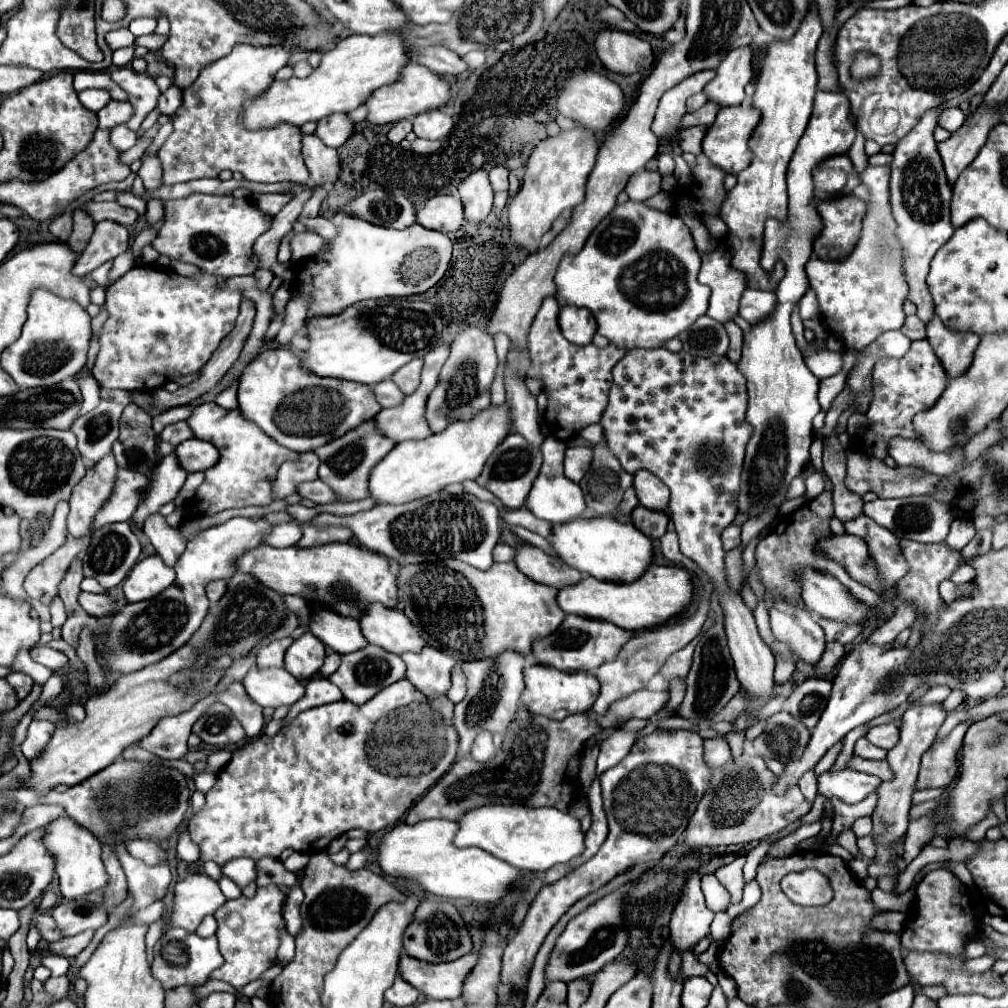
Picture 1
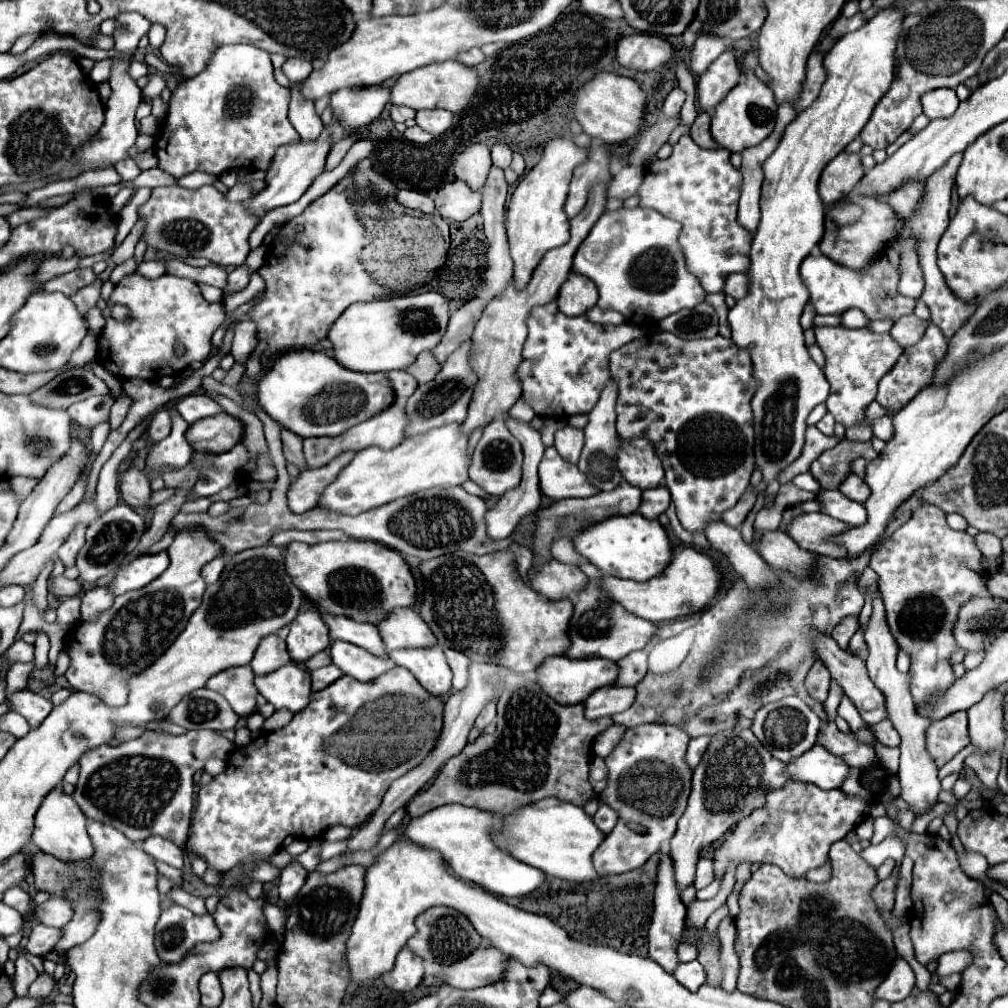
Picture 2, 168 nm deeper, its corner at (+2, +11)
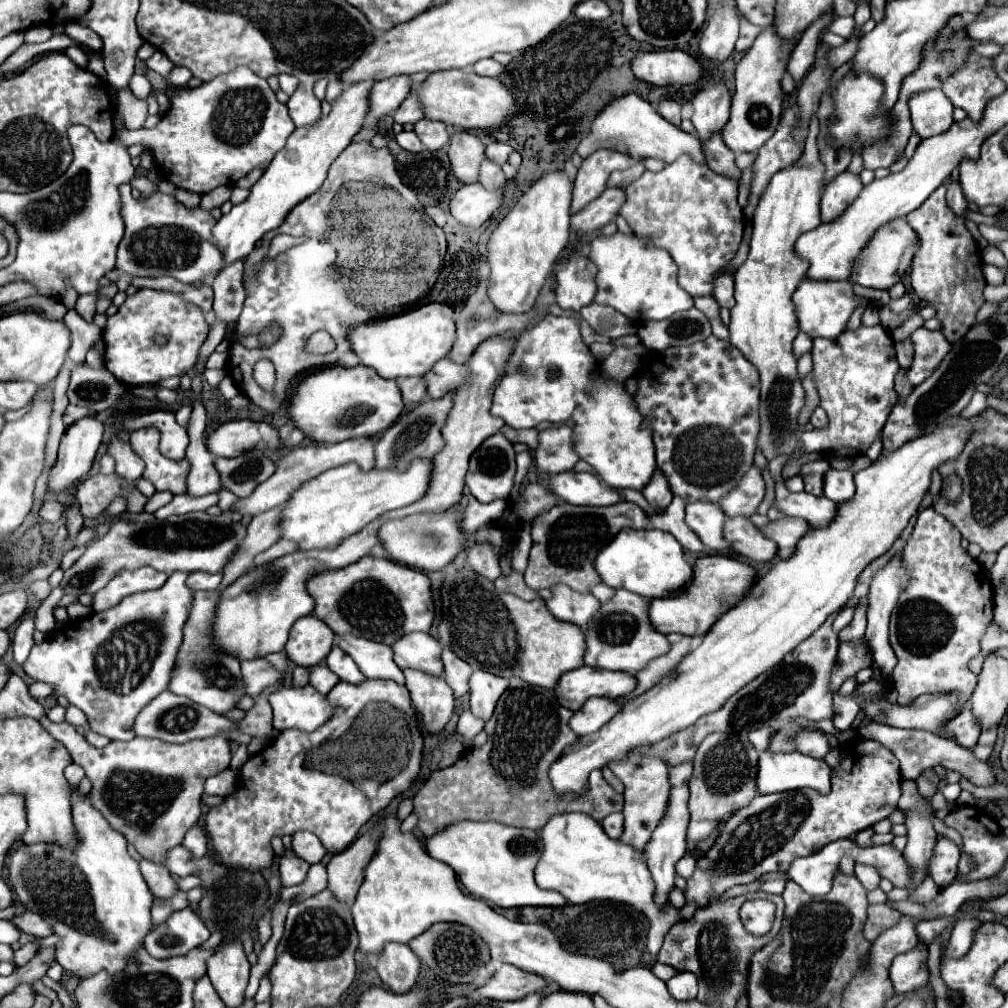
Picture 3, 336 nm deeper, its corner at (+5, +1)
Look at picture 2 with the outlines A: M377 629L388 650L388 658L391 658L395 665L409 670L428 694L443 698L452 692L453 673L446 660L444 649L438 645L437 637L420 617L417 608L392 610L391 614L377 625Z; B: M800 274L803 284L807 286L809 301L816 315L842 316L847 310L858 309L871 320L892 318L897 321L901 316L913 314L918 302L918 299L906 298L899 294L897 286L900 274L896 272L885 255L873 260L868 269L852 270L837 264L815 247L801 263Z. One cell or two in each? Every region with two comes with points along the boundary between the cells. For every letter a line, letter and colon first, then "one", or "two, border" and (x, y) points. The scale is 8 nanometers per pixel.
A: two, border (437, 645), (429, 647), (403, 647), (392, 649), (388, 652)
B: one

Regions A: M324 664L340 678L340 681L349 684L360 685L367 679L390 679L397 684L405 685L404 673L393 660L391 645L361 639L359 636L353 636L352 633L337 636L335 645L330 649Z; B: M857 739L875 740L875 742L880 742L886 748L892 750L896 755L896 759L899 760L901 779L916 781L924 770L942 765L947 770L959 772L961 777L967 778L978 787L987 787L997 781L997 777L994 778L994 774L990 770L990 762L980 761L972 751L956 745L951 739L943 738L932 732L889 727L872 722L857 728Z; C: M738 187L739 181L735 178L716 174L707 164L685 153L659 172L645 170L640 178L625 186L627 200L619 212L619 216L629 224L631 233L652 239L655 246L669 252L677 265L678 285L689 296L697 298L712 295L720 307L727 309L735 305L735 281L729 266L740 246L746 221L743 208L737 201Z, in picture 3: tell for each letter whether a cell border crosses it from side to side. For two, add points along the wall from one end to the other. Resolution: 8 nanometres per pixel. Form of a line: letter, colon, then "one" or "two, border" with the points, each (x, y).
A: two, border (334, 645), (339, 647), (353, 661), (366, 679)
B: one
C: two, border (729, 272), (723, 271), (713, 281), (711, 294)

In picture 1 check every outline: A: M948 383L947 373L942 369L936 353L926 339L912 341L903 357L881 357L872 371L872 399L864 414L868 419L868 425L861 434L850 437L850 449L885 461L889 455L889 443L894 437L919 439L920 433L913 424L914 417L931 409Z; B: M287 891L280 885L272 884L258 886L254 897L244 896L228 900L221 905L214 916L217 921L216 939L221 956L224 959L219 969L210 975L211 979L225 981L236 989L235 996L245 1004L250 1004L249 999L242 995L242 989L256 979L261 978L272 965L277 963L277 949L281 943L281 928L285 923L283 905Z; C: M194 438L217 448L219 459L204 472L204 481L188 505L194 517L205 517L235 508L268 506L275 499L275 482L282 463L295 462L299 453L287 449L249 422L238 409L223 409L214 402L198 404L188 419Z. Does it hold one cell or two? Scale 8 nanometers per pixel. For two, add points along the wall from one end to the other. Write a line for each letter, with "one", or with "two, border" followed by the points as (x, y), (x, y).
A: one
B: one
C: one

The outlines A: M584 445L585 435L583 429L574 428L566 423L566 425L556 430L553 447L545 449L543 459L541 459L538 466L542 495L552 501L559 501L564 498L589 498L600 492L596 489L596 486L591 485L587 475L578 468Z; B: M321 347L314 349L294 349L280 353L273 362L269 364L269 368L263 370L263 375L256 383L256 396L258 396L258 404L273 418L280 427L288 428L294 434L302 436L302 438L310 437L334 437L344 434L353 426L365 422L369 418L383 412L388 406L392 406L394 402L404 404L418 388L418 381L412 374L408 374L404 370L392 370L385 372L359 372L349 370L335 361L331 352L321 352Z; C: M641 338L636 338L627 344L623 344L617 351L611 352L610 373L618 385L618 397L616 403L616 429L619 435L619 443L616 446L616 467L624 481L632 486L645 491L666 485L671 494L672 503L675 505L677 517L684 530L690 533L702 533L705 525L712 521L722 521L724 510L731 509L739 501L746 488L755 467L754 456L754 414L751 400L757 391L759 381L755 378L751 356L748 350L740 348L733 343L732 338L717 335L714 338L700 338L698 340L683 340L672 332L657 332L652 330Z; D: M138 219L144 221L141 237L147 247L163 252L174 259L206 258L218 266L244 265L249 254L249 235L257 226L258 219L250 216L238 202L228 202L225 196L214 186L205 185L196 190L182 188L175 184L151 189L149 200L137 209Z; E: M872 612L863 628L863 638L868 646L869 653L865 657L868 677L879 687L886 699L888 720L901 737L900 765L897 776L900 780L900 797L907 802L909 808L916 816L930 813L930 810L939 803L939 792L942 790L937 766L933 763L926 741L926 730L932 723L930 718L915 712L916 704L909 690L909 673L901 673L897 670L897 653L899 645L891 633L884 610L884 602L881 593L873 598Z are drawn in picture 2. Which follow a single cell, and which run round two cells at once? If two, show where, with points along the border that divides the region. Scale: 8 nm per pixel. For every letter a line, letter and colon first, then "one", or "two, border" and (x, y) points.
A: two, border (553, 446), (564, 460), (577, 465)
B: two, border (388, 373), (387, 377), (390, 380), (395, 401)
C: two, border (619, 436), (622, 438), (642, 436), (654, 444), (663, 468), (663, 483)
D: one
E: one

